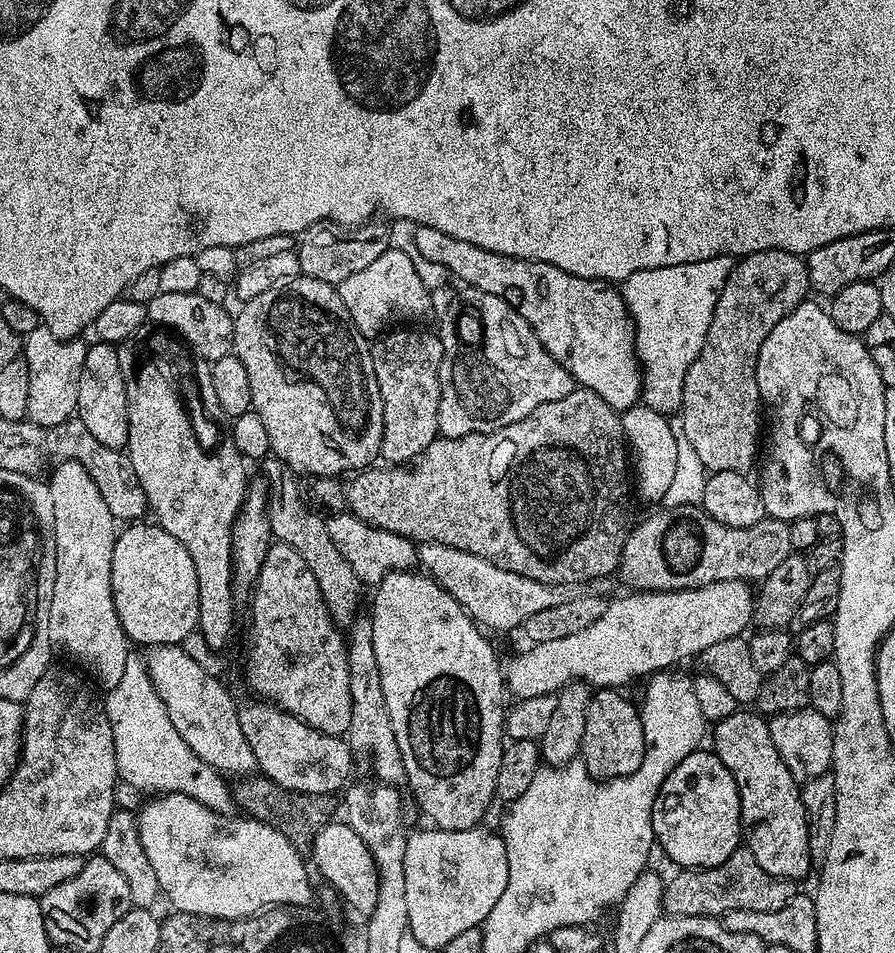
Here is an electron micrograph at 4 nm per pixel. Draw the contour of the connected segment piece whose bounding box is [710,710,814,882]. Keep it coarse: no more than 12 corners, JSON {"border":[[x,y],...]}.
{"border":[[737,710],[710,748],[738,786],[742,840],[766,874],[814,868],[801,785],[768,720]]}

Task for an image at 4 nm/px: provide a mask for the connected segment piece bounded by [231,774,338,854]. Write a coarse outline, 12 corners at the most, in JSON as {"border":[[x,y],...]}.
{"border":[[263,774],[231,785],[245,817],[302,854],[337,811],[331,795],[291,792]]}

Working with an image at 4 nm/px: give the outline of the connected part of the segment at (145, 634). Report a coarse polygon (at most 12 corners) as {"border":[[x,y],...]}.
{"border":[[155,522],[116,537],[110,582],[133,645],[200,622],[190,550]]}

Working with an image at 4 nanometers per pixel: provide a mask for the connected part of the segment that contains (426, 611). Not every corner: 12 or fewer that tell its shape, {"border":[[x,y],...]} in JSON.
{"border":[[420,570],[372,596],[406,788],[442,830],[496,800],[506,672]]}

